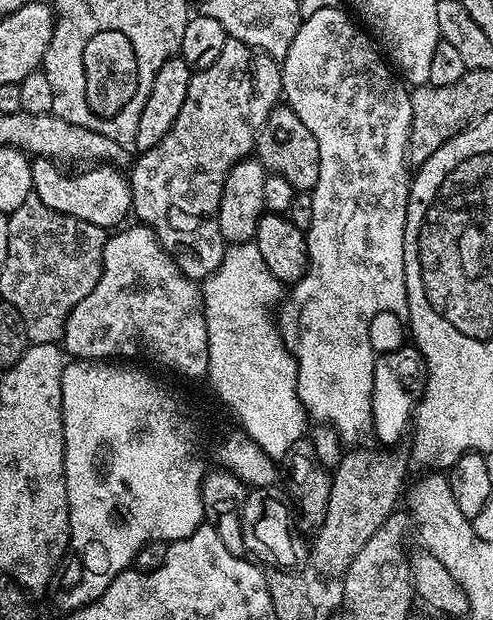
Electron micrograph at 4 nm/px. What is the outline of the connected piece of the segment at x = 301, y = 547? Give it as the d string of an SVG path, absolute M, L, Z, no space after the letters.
M277 486L259 487L247 494L242 506L240 529L244 533L244 545L247 552L259 564L267 568L278 568L281 571L297 572L308 563L308 543L304 540L303 532L296 526L295 516L289 502L280 494Z

